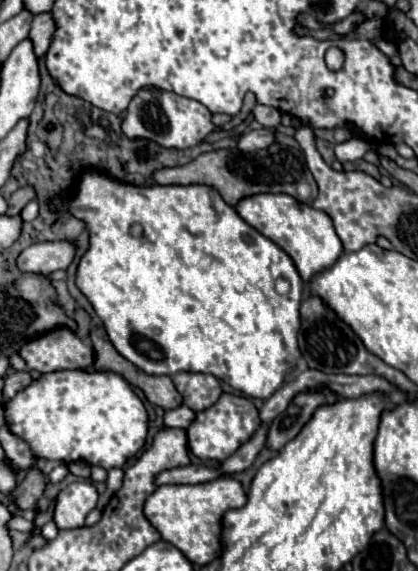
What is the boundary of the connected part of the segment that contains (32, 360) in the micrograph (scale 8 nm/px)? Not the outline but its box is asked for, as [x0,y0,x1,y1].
[20,329,94,373]

